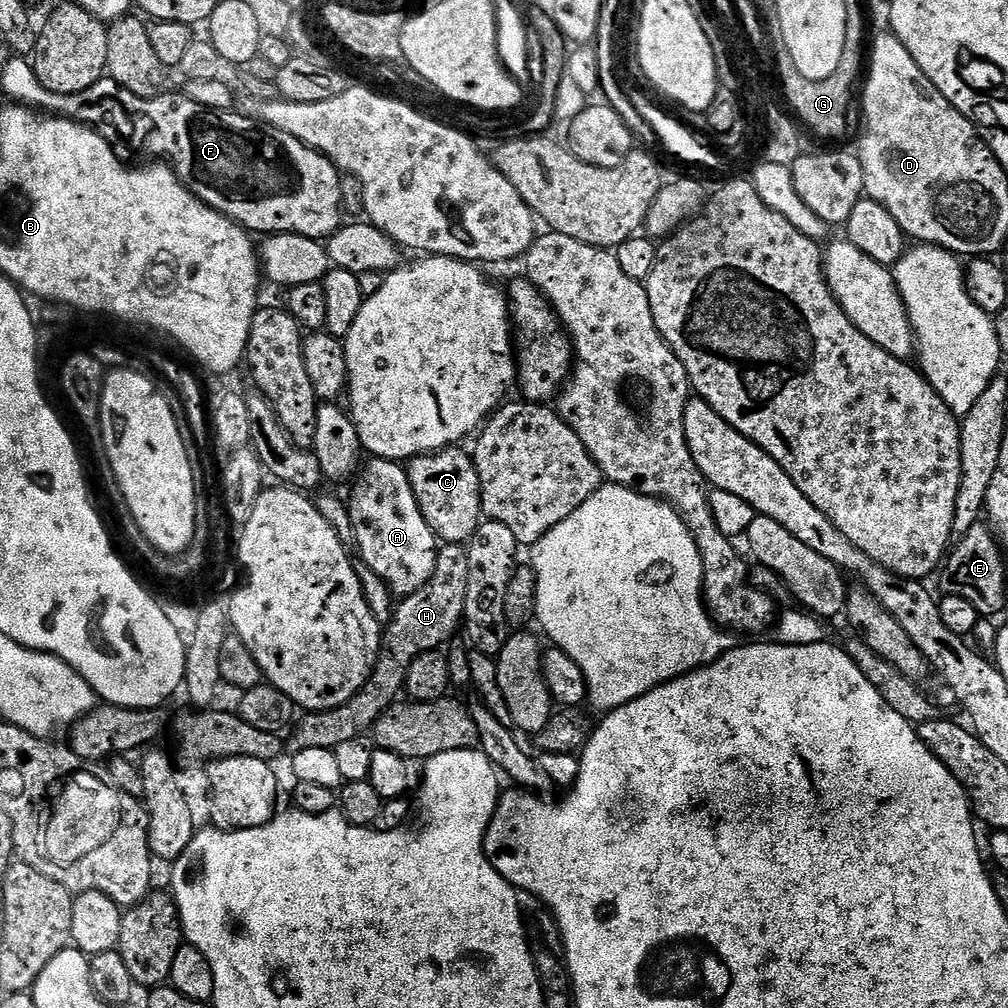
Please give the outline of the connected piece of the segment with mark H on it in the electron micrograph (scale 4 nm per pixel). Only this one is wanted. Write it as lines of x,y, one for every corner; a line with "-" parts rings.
464,544
439,545
434,572
429,580
403,597
393,607
392,617
382,628
380,649
368,681
347,702
325,712
309,711
292,736
293,753
307,748
335,749
350,740
363,737
387,708
401,699
404,682
414,658
443,649
461,631
466,606
466,586
470,586
470,558

